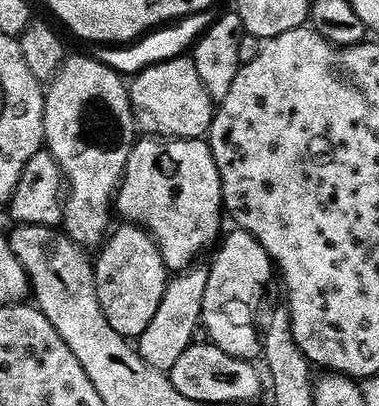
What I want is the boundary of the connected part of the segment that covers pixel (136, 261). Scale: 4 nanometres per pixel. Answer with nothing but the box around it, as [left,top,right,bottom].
[94,225,169,340]

